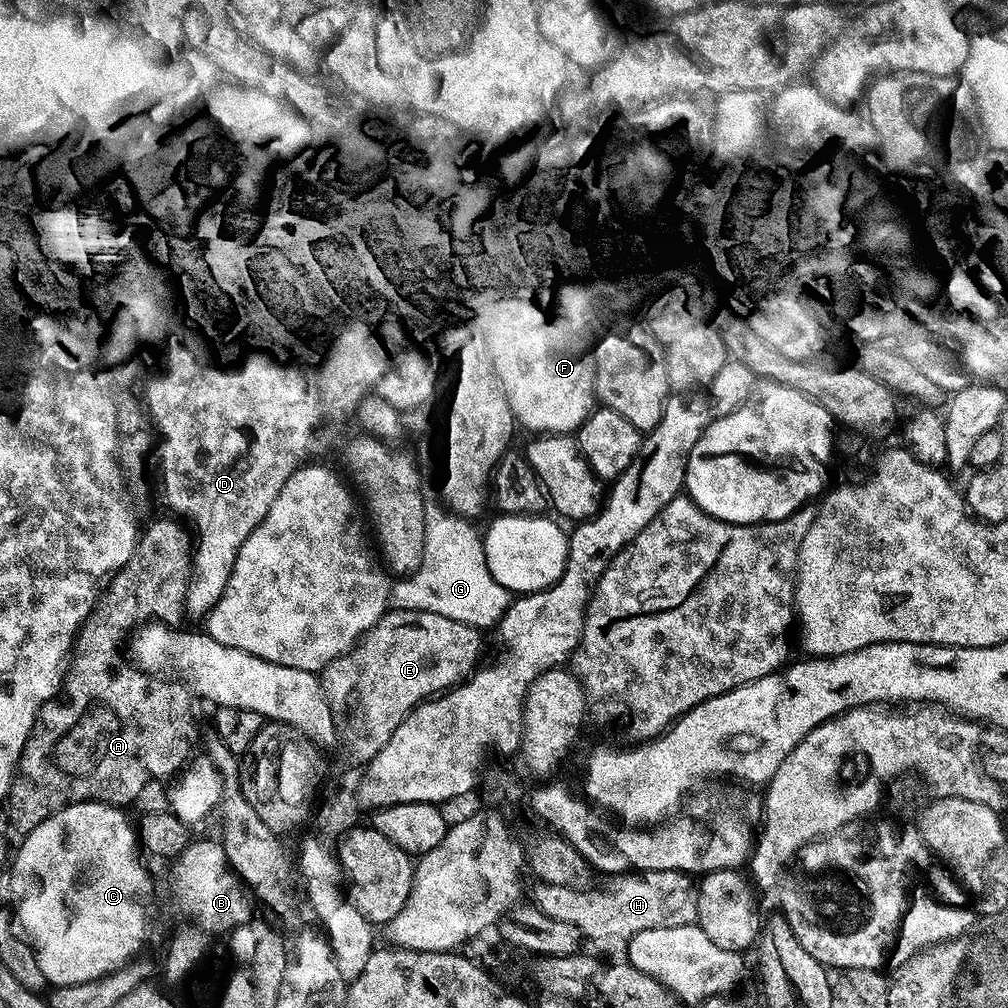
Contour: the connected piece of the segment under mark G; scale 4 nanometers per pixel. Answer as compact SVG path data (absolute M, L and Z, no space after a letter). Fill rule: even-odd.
M427 501L424 506L423 536L424 556L417 572L403 579L398 592L394 594L395 603L402 609L441 614L452 621L462 622L474 628L487 630L497 627L508 612L512 594L490 574L488 559L485 556L484 541L465 517L456 517L437 501Z

